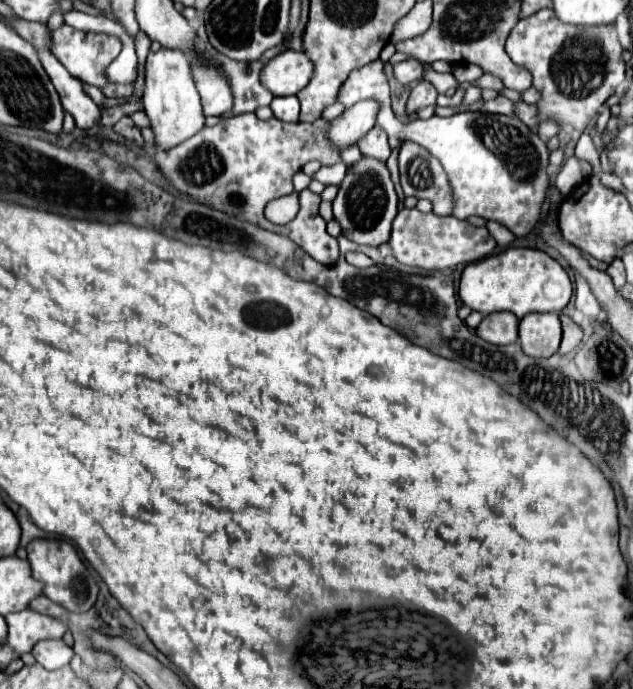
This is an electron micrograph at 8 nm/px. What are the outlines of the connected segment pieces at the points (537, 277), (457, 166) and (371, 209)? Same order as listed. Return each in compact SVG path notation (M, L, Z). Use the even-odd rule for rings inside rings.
M507 248L465 266L459 282L459 298L481 314L509 310L517 318L523 318L531 312L561 312L571 298L571 280L563 266L549 254L533 248Z
M381 60L353 70L339 90L339 102L347 108L367 98L381 102L377 124L389 136L419 142L443 164L455 192L455 218L467 220L469 216L483 216L497 220L515 236L525 236L535 228L549 190L549 150L537 134L527 126L523 128L519 118L489 112L461 112L449 118L431 116L429 120L417 118L403 124L391 110L389 84Z
M363 156L357 164L347 168L347 174L333 200L333 216L341 224L343 236L355 244L381 246L389 240L391 224L397 216L397 194L385 162Z

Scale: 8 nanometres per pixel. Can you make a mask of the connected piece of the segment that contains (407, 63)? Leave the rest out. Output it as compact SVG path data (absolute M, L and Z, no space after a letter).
M403 60L393 66L393 74L401 84L409 84L415 80L421 80L425 72L425 66L419 60Z

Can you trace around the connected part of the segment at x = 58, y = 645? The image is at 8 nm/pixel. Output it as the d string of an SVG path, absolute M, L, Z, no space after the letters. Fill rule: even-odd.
M41 640L41 644L33 646L31 654L47 670L57 670L61 666L67 666L73 658L73 650L63 640Z

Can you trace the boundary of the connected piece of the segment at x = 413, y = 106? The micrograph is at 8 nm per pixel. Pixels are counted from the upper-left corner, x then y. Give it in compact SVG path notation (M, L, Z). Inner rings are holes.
M421 80L413 90L411 90L411 96L409 96L409 102L407 102L407 110L409 112L417 112L419 108L423 106L429 106L429 104L435 104L437 100L437 90L431 82L427 80Z

